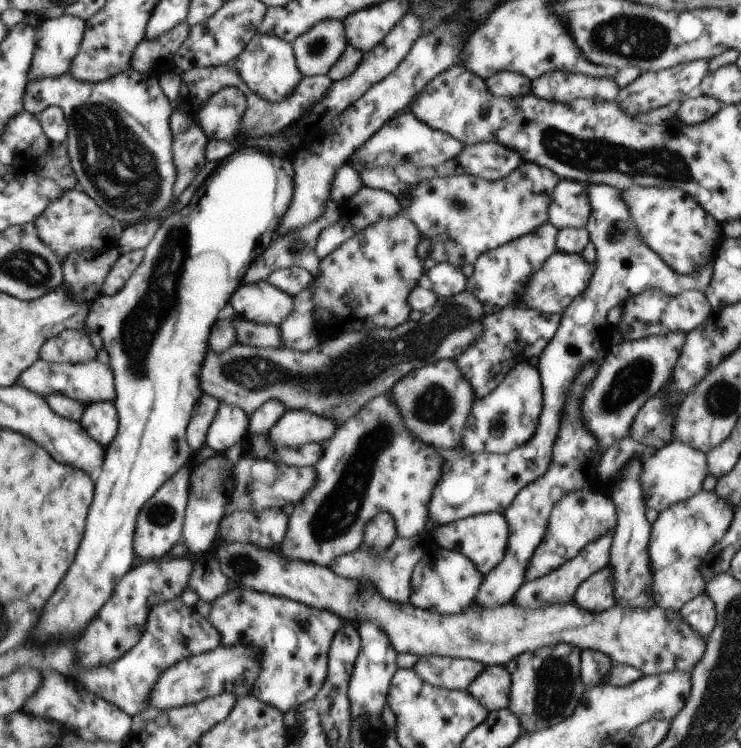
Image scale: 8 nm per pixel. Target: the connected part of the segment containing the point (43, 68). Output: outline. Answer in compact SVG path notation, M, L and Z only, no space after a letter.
M65 15L38 23L38 47L30 74L30 81L43 77L62 77L71 71L83 48L88 24L81 17Z

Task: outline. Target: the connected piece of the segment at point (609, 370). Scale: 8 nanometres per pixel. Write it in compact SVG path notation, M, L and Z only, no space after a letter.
M688 333L653 335L642 340L612 344L597 378L584 396L584 418L605 453L619 440L631 436L640 411L673 377Z

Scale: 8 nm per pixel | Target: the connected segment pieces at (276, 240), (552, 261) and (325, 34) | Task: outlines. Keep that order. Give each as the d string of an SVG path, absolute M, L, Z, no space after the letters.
M332 198L326 202L324 215L309 226L303 227L301 231L294 231L293 234L288 235L273 235L269 246L254 260L254 263L249 267L249 272L246 272L245 282L258 283L262 280L267 280L272 272L279 269L286 269L287 267L299 267L305 269L311 277L319 276L319 265L321 259L315 254L315 247L319 233L326 227L335 224L340 219L340 212L343 206L333 202Z
M557 251L544 262L544 265L531 278L521 304L535 309L544 315L562 315L575 299L588 290L596 266L586 263L582 254L567 254Z
M326 19L291 45L298 68L306 77L327 75L346 49L347 39L343 22Z

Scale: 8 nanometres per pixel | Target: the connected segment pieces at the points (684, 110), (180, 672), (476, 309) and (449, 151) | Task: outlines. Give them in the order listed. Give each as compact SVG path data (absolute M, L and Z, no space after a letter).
M695 93L682 100L676 118L683 124L701 124L716 115L722 108L718 100Z
M222 644L214 651L185 659L174 664L160 676L158 684L151 692L152 706L158 711L171 710L188 704L196 704L209 697L223 693L233 693L238 698L251 695L253 685L260 675L257 654L251 647L241 645L225 646Z
M467 289L450 298L438 298L437 304L418 322L410 319L397 328L376 328L370 332L360 329L360 332L342 334L340 330L336 330L336 334L330 334L328 340L310 351L297 351L285 347L254 347L236 342L226 351L216 353L208 346L208 354L200 375L202 392L216 397L220 403L244 409L250 418L259 407L277 399L287 410L307 411L315 416L328 418L340 427L357 416L358 412L376 396L393 391L407 375L443 359L456 360L459 355L468 351L485 330L483 316L487 314L488 311L483 310L480 300Z
M407 110L397 119L390 120L381 131L373 135L352 157L349 164L358 172L364 167L394 167L403 162L413 162L418 167L438 167L450 158L455 158L462 151L463 146L450 134L428 127Z

